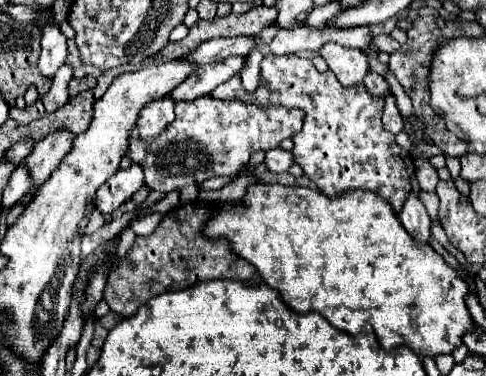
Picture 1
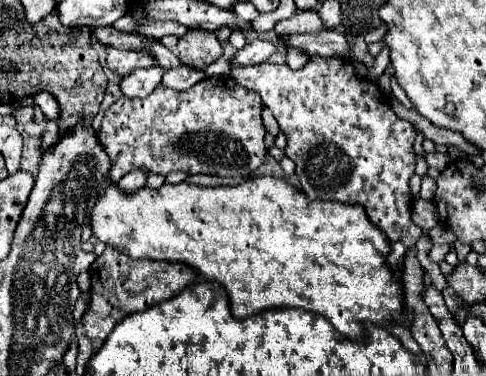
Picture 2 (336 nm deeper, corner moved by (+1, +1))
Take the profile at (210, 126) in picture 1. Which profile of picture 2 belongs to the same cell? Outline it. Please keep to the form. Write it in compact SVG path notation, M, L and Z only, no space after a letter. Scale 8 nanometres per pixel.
M230 75L226 77L208 77L186 91L174 91L168 87L156 87L146 99L128 99L120 97L114 105L104 111L102 127L98 131L98 141L104 145L112 161L110 181L118 183L126 173L134 169L148 169L152 173L168 175L170 171L188 171L192 175L206 173L218 177L250 175L256 171L266 157L264 147L264 125L262 125L262 101L258 93L238 85Z

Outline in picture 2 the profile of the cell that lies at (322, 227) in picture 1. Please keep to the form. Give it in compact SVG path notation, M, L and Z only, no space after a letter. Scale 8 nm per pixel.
M254 177L236 187L200 187L186 181L178 185L164 183L158 189L144 187L136 193L124 193L120 187L108 185L96 195L90 227L98 241L134 259L184 263L206 281L222 285L236 319L268 309L296 307L326 317L338 333L354 341L364 335L362 321L376 325L384 325L390 319L404 321L400 271L392 271L384 261L390 253L390 241L368 221L364 207L340 201L312 201L278 177Z

